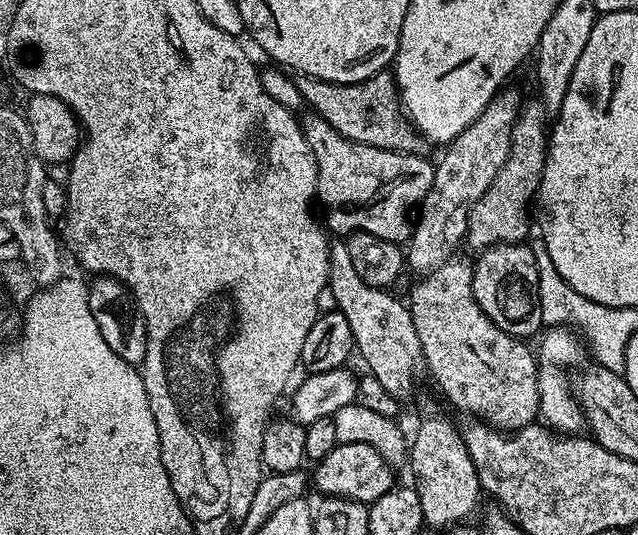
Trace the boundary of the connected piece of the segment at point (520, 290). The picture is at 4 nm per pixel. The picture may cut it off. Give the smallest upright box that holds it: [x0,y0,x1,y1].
[473,242,544,337]

